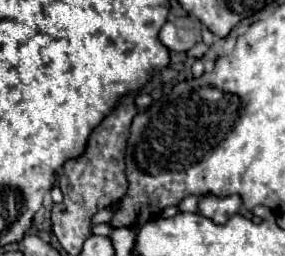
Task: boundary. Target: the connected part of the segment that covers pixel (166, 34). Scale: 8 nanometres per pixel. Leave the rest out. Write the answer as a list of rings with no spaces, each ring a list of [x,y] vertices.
[[[185,16],[185,18],[175,18],[169,20],[161,32],[159,32],[159,40],[175,52],[187,52],[189,48],[193,48],[197,42],[201,42],[201,22],[193,16]]]

